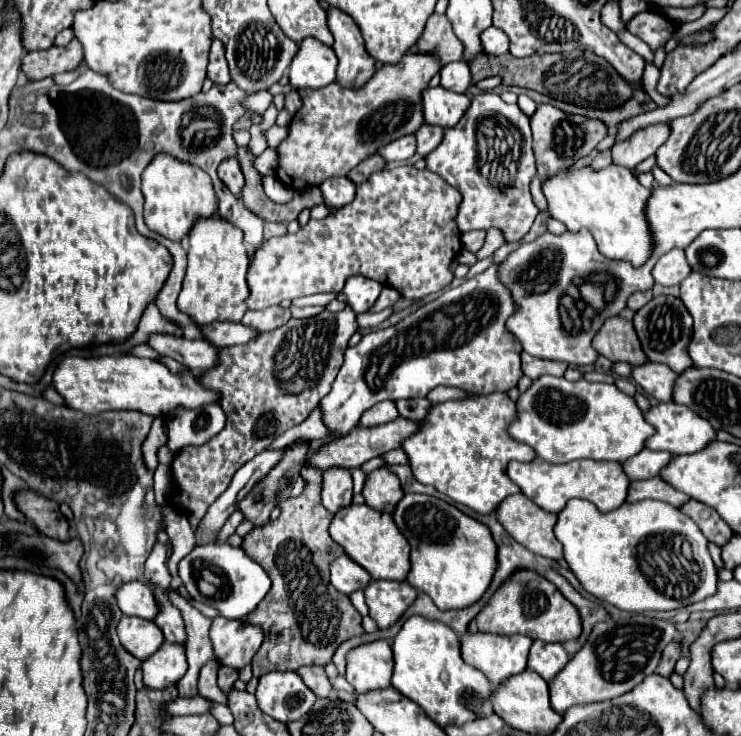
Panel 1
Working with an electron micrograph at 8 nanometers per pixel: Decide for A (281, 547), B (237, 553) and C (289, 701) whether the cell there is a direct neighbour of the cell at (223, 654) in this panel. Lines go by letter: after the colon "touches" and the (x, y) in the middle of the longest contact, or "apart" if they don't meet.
A: touches (262, 639)
B: touches (230, 618)
C: apart

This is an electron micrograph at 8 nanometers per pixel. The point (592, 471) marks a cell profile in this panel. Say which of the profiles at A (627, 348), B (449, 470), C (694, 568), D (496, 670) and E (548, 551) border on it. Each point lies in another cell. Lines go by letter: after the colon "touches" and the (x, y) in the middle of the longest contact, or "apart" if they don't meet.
A: apart
B: touches (508, 473)
C: touches (592, 504)
D: apart
E: touches (538, 504)

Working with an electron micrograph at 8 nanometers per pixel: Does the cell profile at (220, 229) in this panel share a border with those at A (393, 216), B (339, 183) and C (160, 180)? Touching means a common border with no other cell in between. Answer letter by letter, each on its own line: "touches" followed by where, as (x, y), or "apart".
A: touches (247, 285)
B: apart
C: touches (196, 221)

